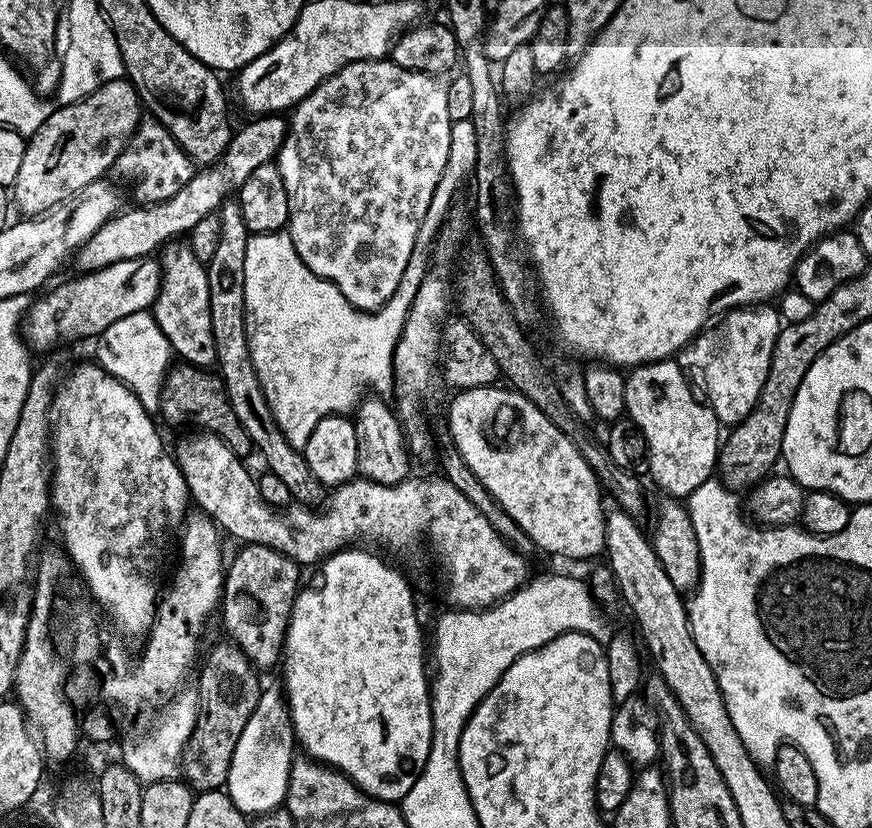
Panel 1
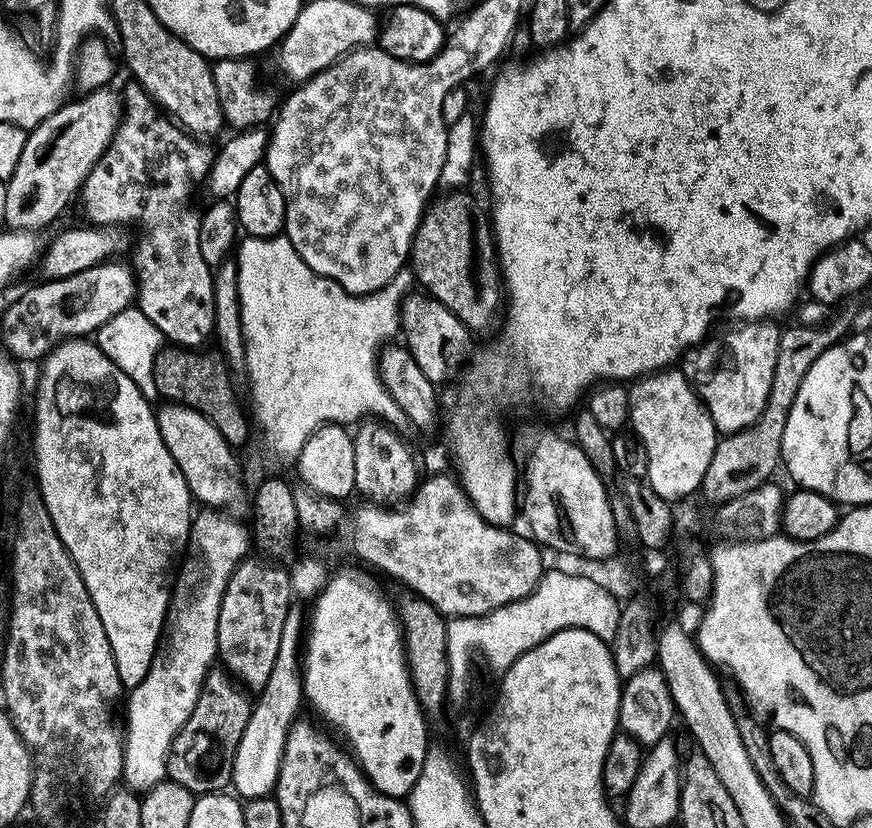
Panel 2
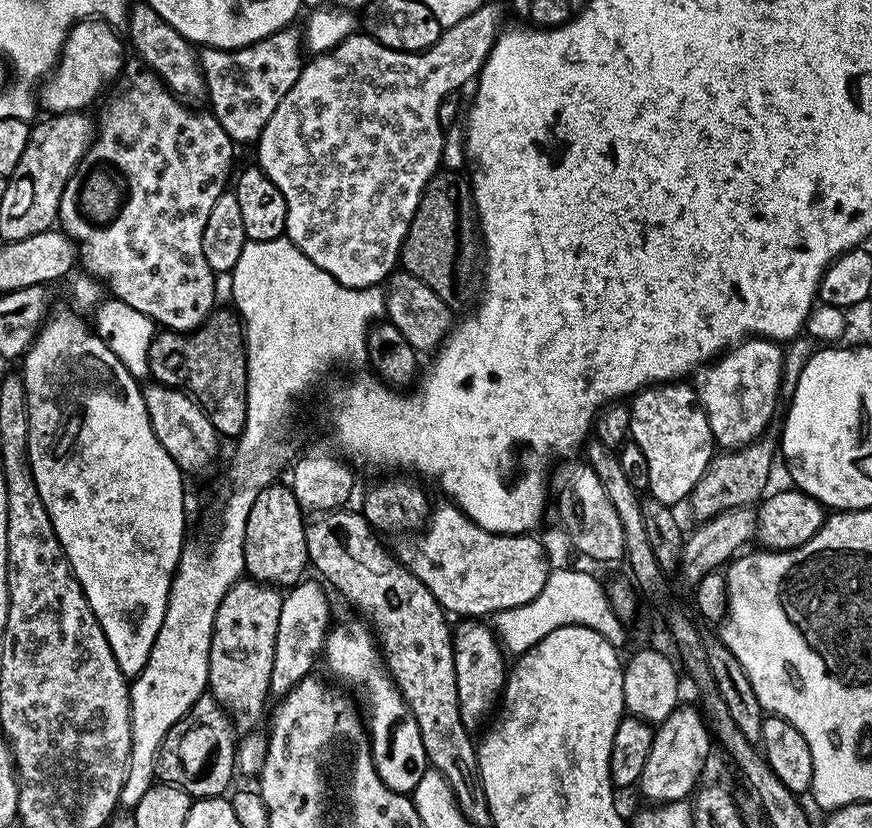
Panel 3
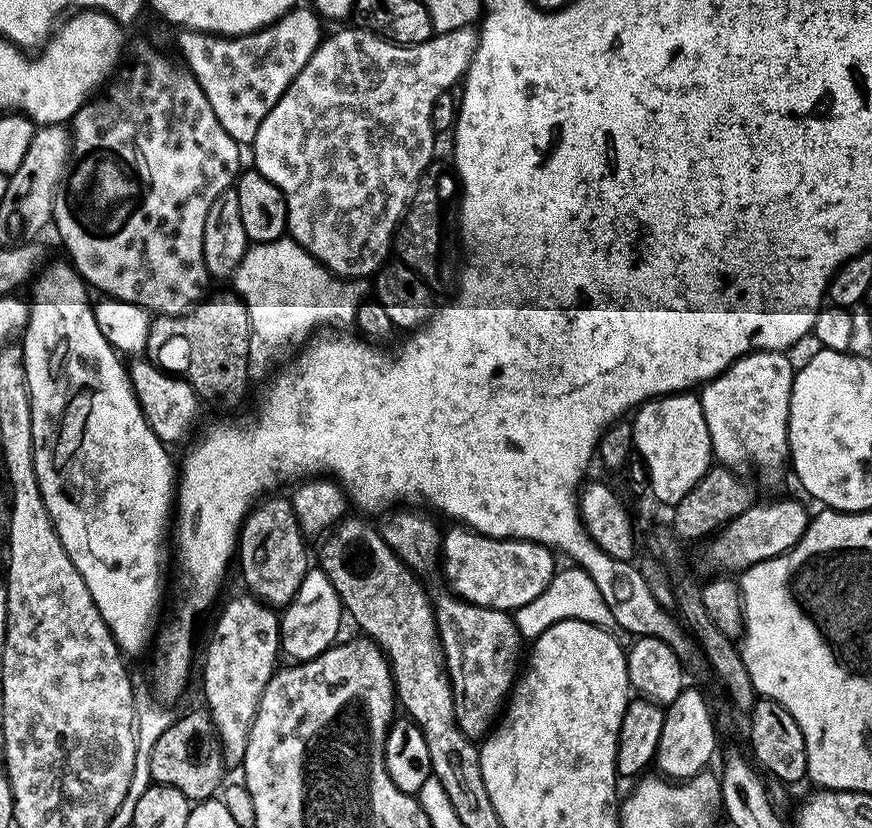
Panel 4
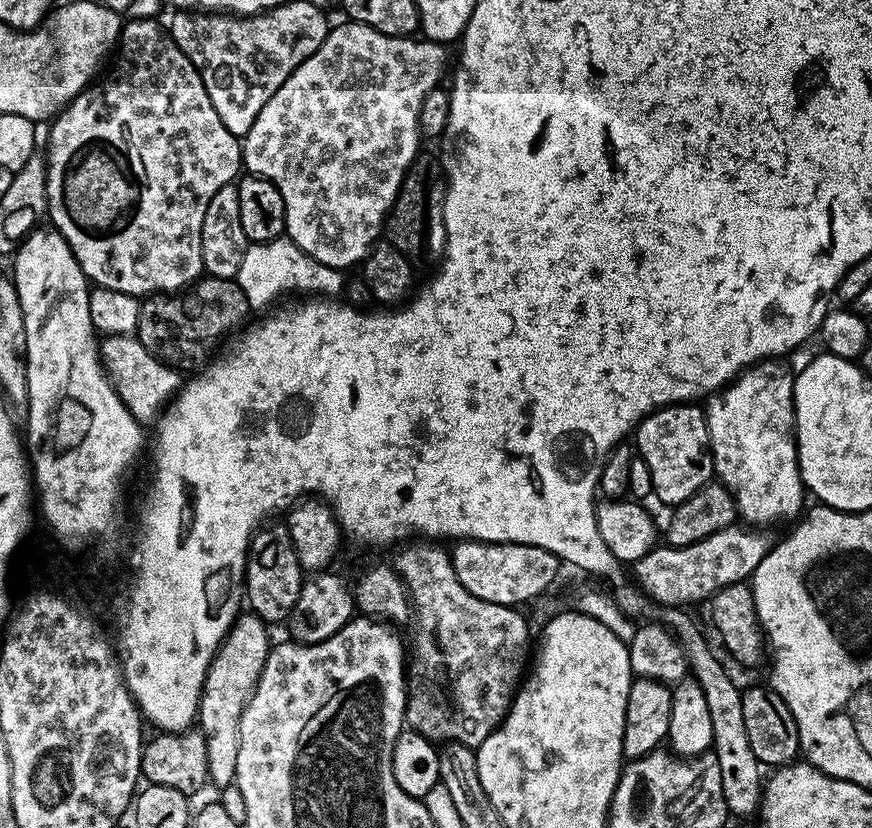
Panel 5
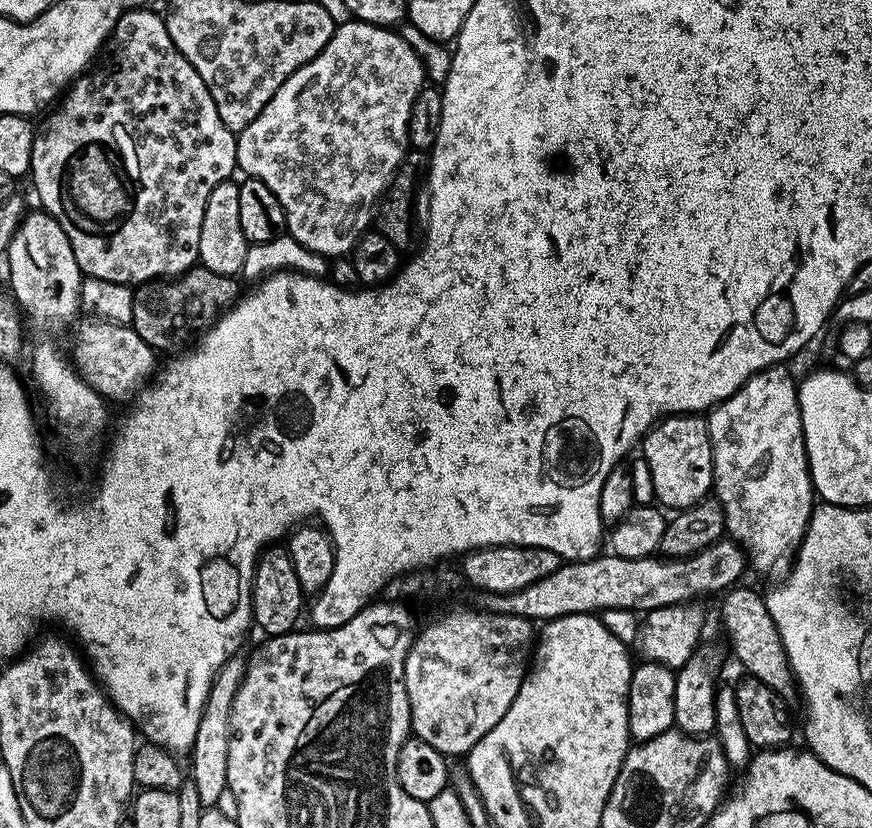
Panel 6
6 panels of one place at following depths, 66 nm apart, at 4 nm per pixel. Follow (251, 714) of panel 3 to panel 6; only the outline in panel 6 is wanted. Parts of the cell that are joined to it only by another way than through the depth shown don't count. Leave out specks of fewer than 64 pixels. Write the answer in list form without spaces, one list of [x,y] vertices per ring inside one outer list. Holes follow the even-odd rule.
[[[239,655],[231,656],[218,670],[214,682],[210,686],[210,694],[206,698],[206,706],[202,714],[202,722],[198,722],[198,734],[194,734],[194,746],[190,749],[190,782],[198,786],[198,798],[205,808],[214,808],[222,790],[228,788],[226,778],[226,754],[228,753],[228,727],[230,726],[230,710],[234,706],[234,694],[238,694],[238,686],[242,686],[245,661]]]

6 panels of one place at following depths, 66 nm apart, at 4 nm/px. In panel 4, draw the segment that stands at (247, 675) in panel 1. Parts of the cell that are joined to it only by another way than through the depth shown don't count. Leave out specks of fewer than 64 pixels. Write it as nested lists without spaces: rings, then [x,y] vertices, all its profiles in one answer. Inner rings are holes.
[[[207,711],[188,712],[184,717],[173,719],[165,733],[154,743],[150,752],[150,774],[153,784],[174,786],[182,790],[189,802],[213,799],[225,783],[224,751],[220,736]]]

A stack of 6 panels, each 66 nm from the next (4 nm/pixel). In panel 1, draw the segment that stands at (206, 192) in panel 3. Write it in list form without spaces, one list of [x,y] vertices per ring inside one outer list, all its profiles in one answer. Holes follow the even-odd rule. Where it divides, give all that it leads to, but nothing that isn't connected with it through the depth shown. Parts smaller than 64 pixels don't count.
[[[155,118],[141,119],[136,127],[136,133],[128,140],[122,154],[116,159],[114,172],[120,176],[133,176],[136,179],[136,196],[141,205],[161,204],[166,198],[178,194],[186,182],[190,182],[194,175],[194,165],[178,146],[178,142]],[[169,242],[165,244],[159,262],[162,273],[160,293],[150,311],[156,317],[162,334],[166,334],[173,353],[183,363],[192,364],[196,368],[211,369],[216,364],[216,355],[214,354],[214,330],[210,330],[210,282],[206,282],[208,269],[202,262],[198,262],[198,258],[194,258],[194,250],[190,250],[187,242]]]

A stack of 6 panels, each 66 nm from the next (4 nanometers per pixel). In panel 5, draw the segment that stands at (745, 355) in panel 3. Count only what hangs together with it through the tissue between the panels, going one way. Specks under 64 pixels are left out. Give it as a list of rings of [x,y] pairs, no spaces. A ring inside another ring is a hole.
[[[773,358],[745,368],[706,404],[712,467],[719,483],[734,498],[737,517],[748,526],[768,526],[764,524],[780,524],[783,520],[792,519],[795,521],[805,507],[806,489],[804,479],[800,476],[796,453],[796,407],[792,397],[794,372],[780,363],[784,362]]]

